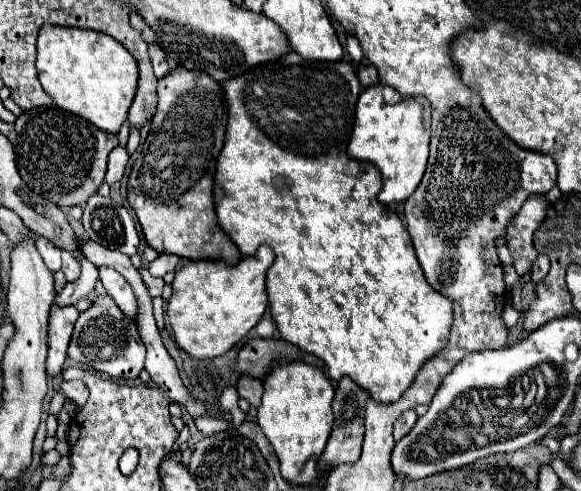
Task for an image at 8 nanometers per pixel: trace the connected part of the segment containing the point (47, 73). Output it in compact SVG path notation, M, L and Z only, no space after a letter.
M44 25L38 33L38 79L60 109L66 109L108 133L118 133L138 87L138 63L130 51L106 33Z

